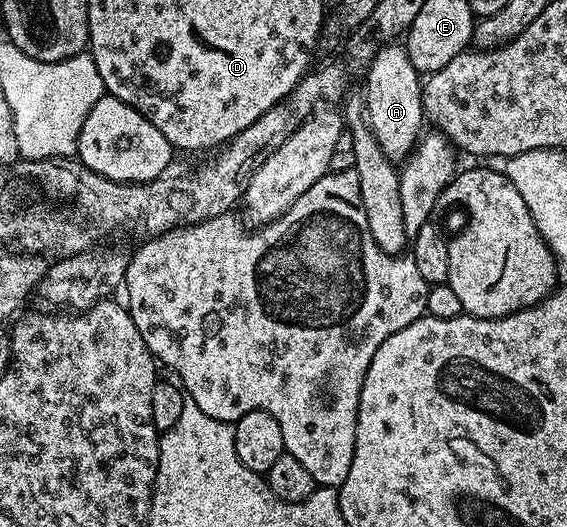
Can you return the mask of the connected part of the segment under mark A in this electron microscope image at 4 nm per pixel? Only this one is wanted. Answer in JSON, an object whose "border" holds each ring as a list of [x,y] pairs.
{"border":[[[396,41],[381,46],[372,56],[371,63],[367,64],[366,71],[368,80],[364,83],[362,94],[370,129],[378,139],[382,153],[388,159],[404,161],[420,142],[421,134],[426,127],[421,72],[414,69],[407,46]]]}

